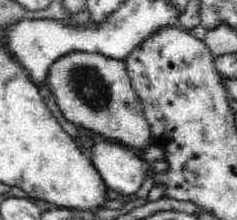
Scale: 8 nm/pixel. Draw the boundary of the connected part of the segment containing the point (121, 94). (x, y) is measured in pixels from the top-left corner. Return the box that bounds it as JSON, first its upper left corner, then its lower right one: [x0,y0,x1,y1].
[43,52,156,151]

